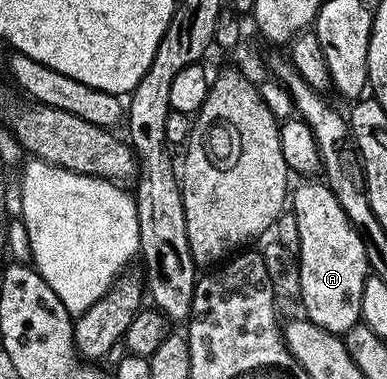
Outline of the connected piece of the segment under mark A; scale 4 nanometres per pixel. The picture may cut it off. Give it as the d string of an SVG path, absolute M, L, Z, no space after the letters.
M303 181L299 188L294 188L289 199L289 207L297 221L297 233L299 234L299 254L297 256L300 273L300 291L298 298L303 299L303 307L306 318L317 324L321 329L331 331L337 336L346 336L349 329L353 329L361 321L362 313L362 289L364 280L369 275L367 258L365 257L365 245L361 245L361 237L357 237L357 229L345 217L345 209L326 182L311 183L315 181Z

